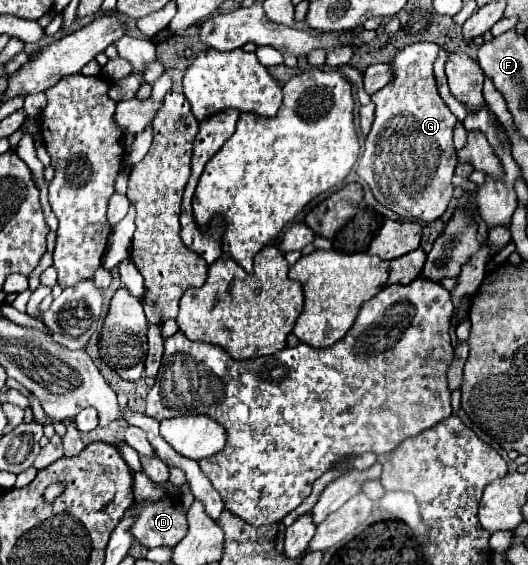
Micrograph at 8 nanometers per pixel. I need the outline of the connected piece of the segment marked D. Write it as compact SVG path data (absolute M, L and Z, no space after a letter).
M141 502L131 534L147 548L175 546L187 534L187 516L179 502Z

